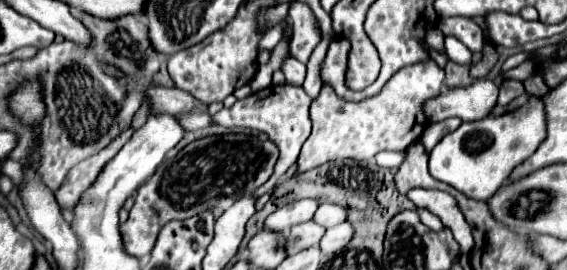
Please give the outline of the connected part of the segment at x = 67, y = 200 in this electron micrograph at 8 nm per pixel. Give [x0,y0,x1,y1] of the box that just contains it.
[54,128,134,208]

